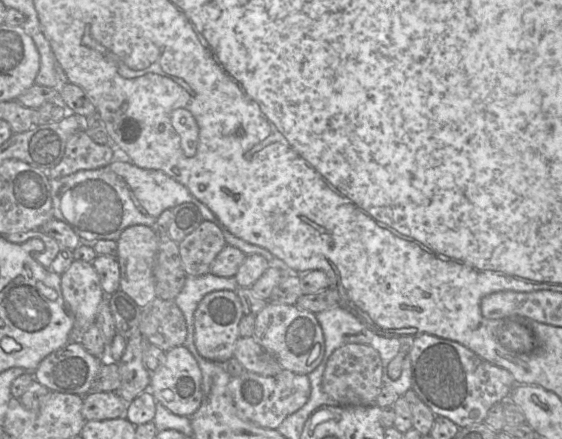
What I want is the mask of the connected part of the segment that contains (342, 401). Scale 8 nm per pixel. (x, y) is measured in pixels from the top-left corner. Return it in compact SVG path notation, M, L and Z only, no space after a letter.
M350 343L336 349L326 365L322 390L337 401L336 406L371 406L382 389L382 361L377 350L366 344Z

